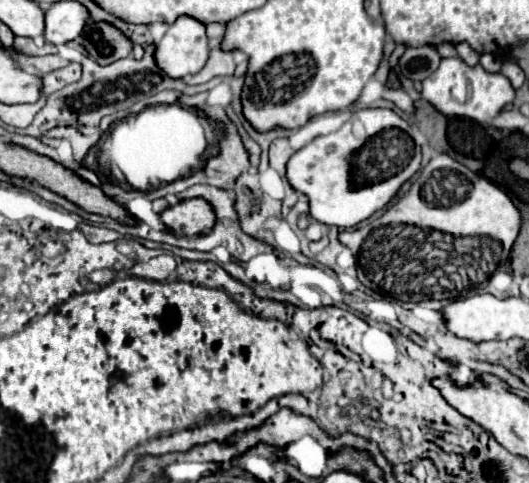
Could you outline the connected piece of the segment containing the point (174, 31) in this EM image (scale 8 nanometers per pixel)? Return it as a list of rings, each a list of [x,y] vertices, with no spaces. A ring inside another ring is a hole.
[[[189,16],[177,18],[153,52],[155,66],[173,80],[197,74],[207,62],[207,56],[209,48],[205,26]]]

